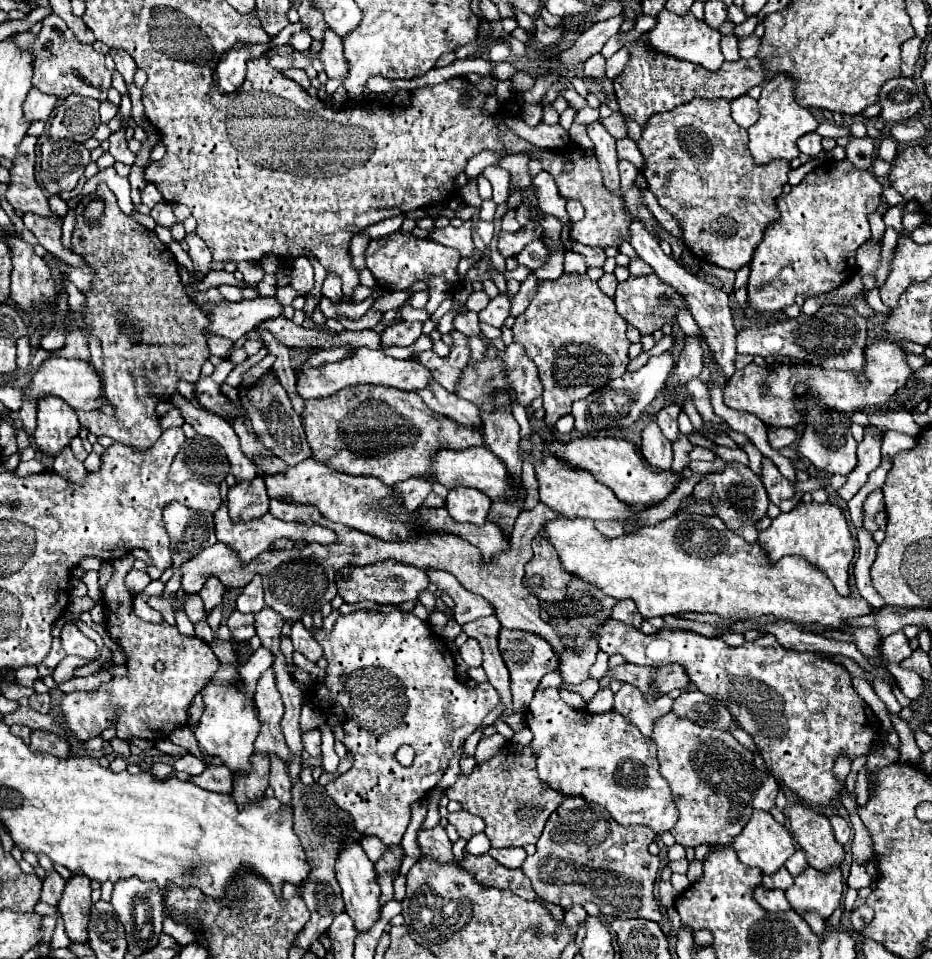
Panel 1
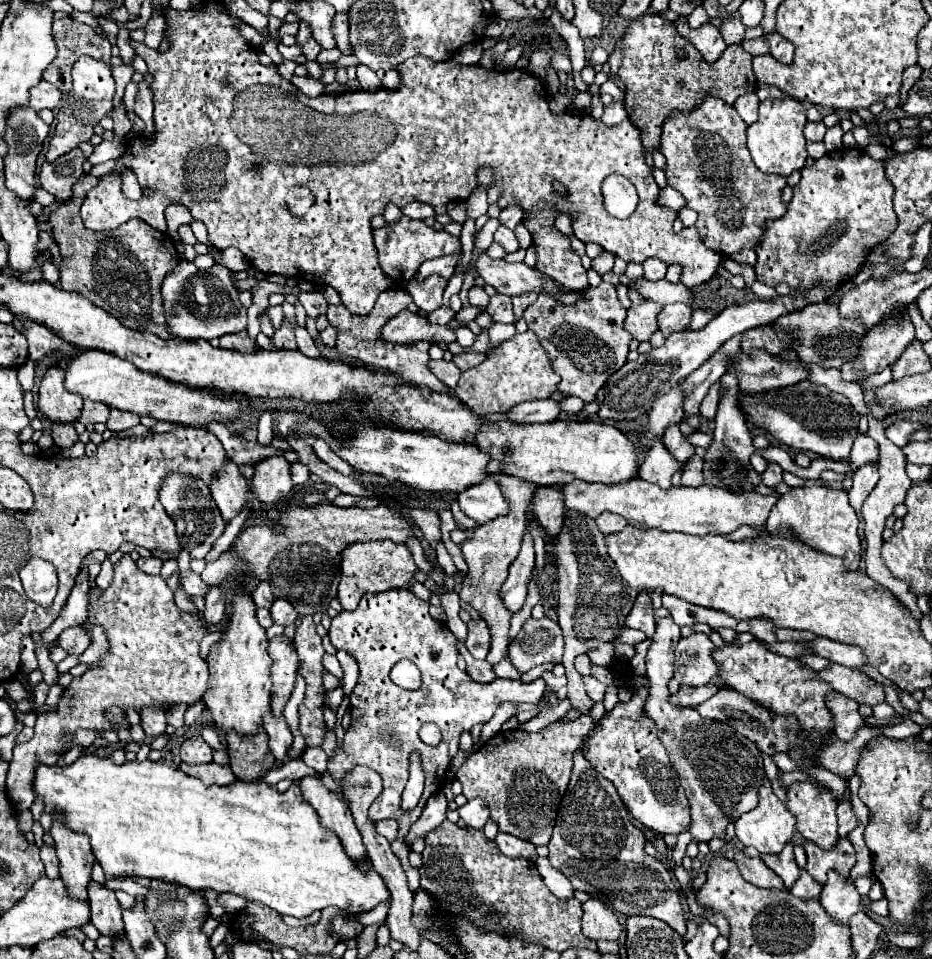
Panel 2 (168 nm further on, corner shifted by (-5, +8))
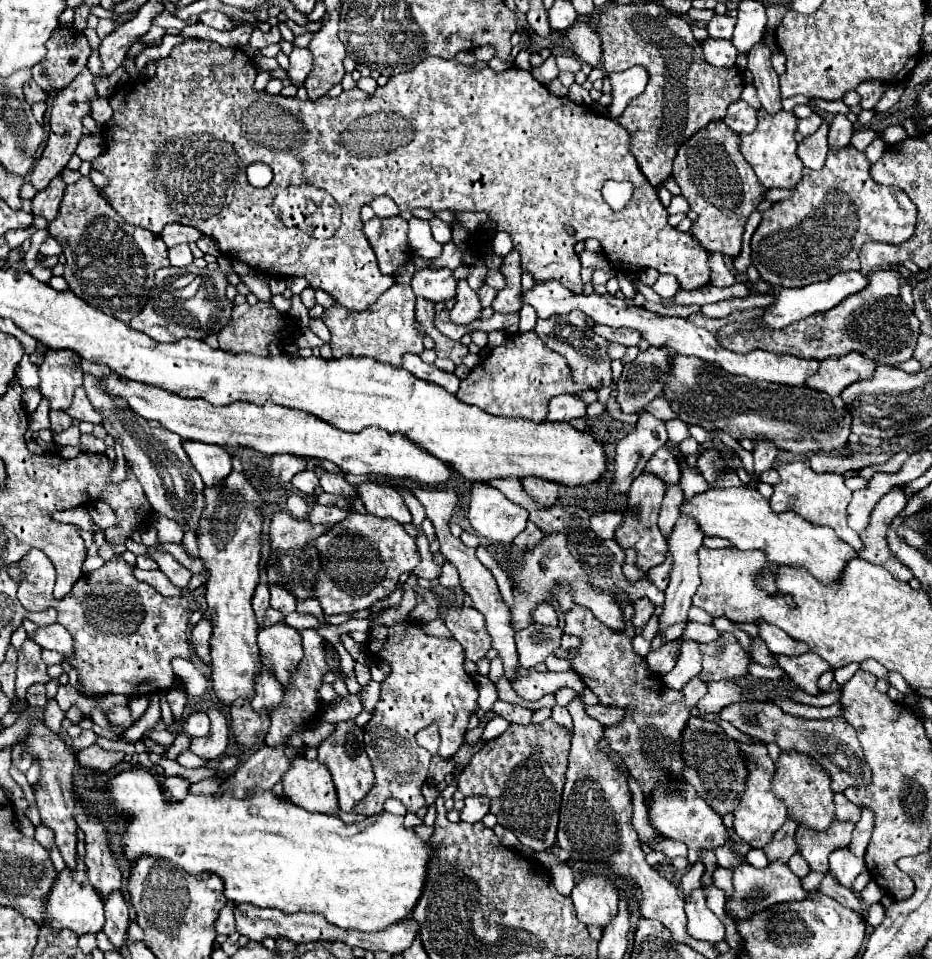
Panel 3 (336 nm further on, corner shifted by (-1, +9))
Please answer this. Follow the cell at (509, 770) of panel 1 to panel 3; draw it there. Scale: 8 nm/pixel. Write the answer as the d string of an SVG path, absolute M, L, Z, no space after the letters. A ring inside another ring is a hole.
M546 719L544 723L530 723L530 725L510 725L500 737L486 741L484 747L472 757L472 761L468 763L468 767L464 767L464 771L458 777L458 791L464 793L464 797L470 795L482 795L490 799L490 813L494 813L498 817L498 823L510 831L514 831L514 835L518 837L518 841L534 851L546 851L548 847L552 847L556 843L556 827L558 827L558 813L560 813L560 799L562 799L562 787L564 787L564 773L566 773L566 765L568 765L568 751L570 751L570 739L572 739L572 731L554 723L552 719Z

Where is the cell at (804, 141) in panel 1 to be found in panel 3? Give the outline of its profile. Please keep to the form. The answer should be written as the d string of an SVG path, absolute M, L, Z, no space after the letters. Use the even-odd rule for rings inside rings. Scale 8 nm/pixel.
M812 113L810 117L798 121L798 133L802 133L804 137L810 137L820 127L820 123L822 123L822 117L818 117L816 113Z

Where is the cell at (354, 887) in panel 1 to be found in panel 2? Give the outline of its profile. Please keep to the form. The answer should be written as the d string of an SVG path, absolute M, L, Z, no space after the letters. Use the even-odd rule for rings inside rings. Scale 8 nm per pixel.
M312 774L312 776L304 776L298 782L304 800L318 812L320 822L324 828L332 830L340 842L344 844L346 852L350 858L354 858L356 862L364 860L368 856L364 844L362 844L362 836L354 826L354 818L352 812L348 810L348 804L332 790L328 790L322 784L320 774Z

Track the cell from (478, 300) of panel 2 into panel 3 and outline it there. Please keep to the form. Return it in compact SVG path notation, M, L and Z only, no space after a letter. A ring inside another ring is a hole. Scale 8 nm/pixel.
M422 269L416 271L410 287L416 297L424 297L432 303L448 301L456 295L456 281L450 269Z

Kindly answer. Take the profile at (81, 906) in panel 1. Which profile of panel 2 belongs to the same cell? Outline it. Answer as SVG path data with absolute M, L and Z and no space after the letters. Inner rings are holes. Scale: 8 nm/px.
M52 820L50 836L54 838L60 860L60 878L64 878L72 896L86 900L86 886L90 882L94 862L94 854L90 852L90 838L82 836L82 832L70 832L70 828L62 828L58 820Z

